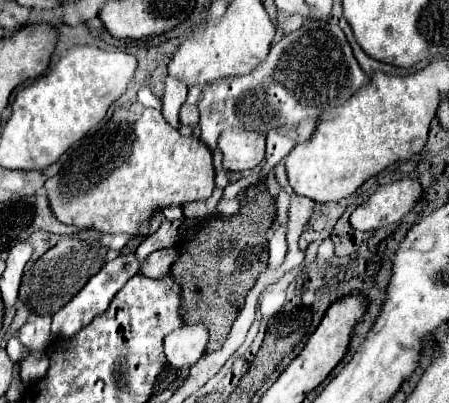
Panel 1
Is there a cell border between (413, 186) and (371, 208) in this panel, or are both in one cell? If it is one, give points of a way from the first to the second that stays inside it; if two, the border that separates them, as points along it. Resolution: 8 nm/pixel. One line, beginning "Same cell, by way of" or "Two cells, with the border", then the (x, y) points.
Same cell, by way of (409, 194)

